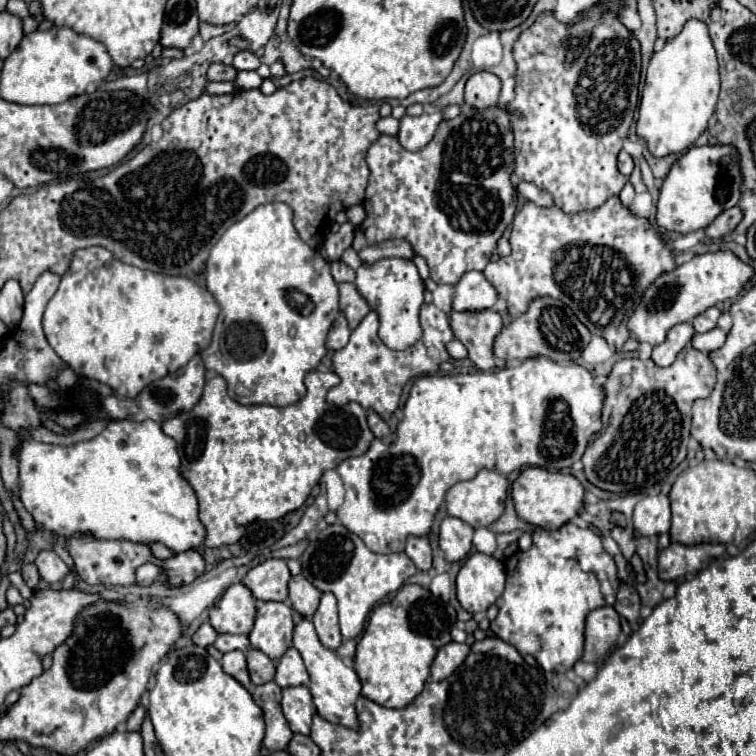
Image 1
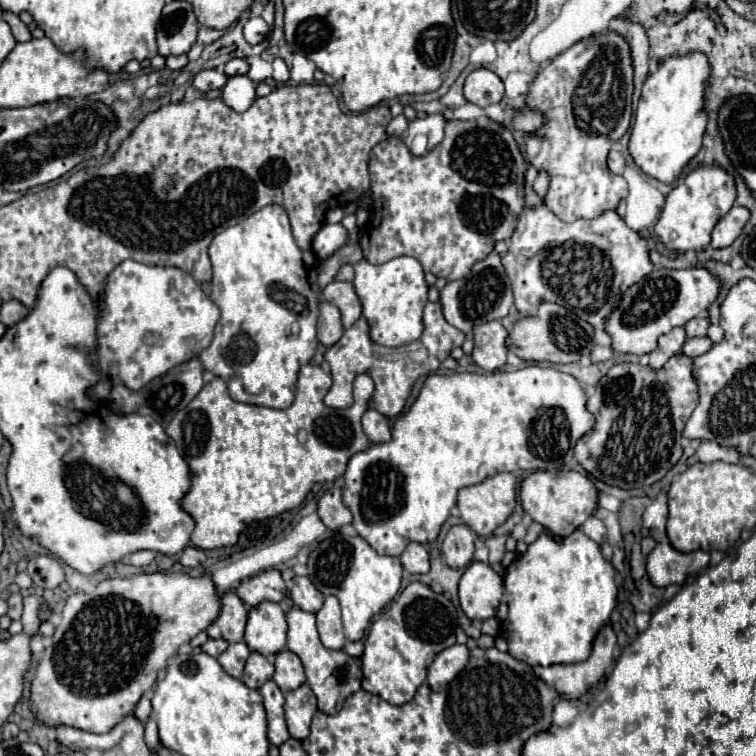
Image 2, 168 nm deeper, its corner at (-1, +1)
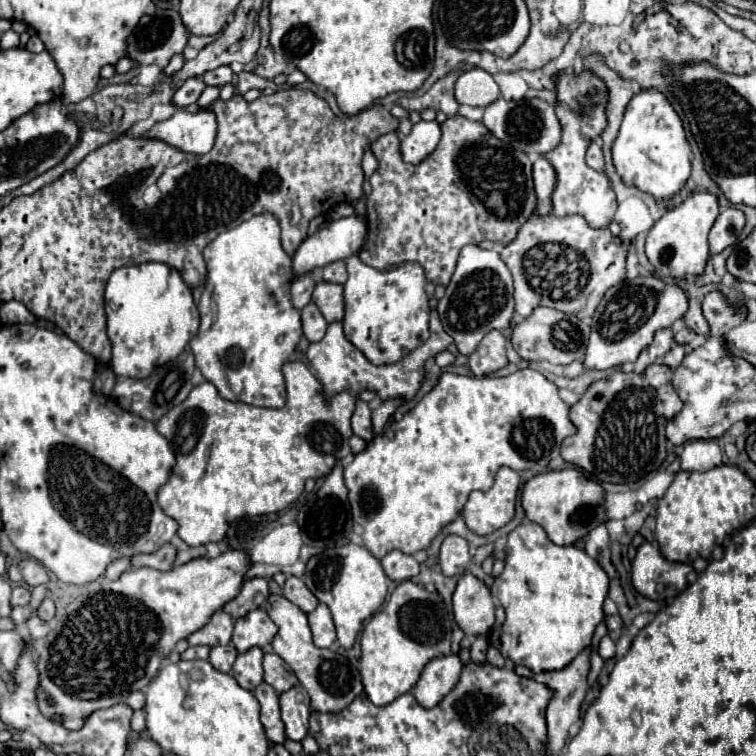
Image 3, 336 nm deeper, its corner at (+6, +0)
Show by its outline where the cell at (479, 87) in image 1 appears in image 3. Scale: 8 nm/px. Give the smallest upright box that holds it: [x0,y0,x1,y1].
[455,69,499,107]

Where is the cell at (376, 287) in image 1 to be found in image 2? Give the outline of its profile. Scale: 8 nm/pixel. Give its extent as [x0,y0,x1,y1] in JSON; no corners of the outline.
[354,256,428,348]

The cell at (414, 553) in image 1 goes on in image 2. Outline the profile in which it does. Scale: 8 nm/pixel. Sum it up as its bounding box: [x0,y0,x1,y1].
[400,544,430,574]

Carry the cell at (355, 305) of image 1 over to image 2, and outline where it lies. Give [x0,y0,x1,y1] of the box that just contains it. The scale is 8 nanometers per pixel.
[322,280,362,328]

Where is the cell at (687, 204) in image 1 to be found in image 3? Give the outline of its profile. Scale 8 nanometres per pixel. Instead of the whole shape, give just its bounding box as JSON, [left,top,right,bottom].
[645,191,719,277]

